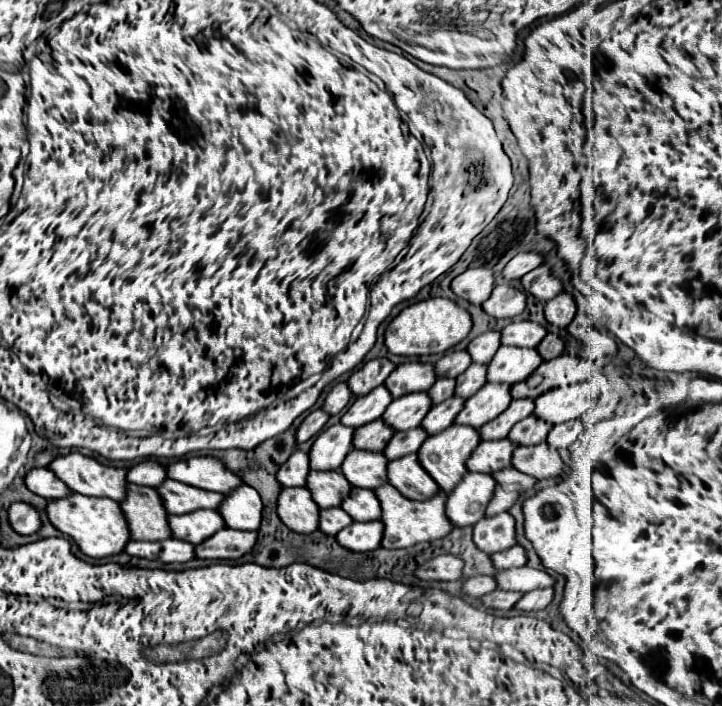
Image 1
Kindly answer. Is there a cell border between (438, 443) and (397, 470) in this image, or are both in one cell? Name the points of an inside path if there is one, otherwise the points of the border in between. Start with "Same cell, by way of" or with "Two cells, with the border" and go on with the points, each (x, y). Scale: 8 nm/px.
Two cells, with the border (416, 453), (418, 463), (440, 486), (440, 491)

